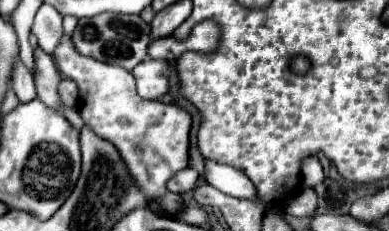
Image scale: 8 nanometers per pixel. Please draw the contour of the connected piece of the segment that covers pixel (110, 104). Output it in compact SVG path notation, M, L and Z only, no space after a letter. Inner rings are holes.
M69 37L61 39L53 59L59 71L73 79L79 87L79 111L83 121L89 123L99 137L111 141L119 153L123 153L123 159L143 193L151 197L163 195L167 191L165 181L169 181L169 175L187 165L191 115L177 105L141 99L129 71L79 55Z

